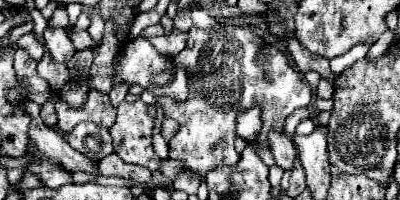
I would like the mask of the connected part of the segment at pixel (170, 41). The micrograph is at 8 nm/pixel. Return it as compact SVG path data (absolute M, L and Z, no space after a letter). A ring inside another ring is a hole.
M173 30L171 36L157 36L157 38L151 38L149 40L159 52L163 52L165 56L175 56L177 52L181 52L185 48L185 42L187 42L187 34L179 32L179 30Z

